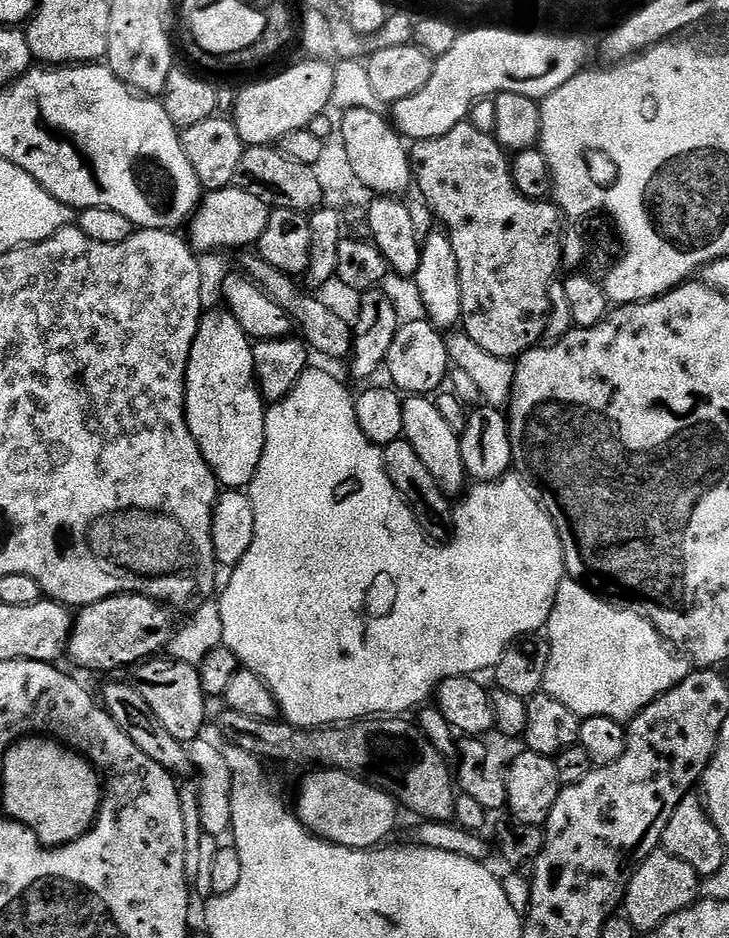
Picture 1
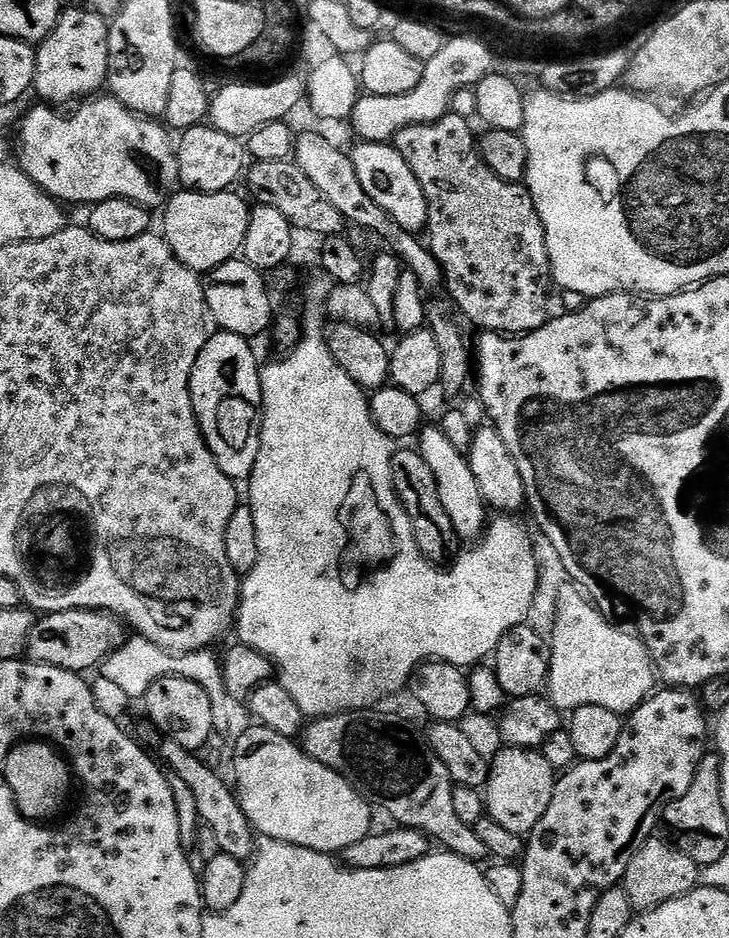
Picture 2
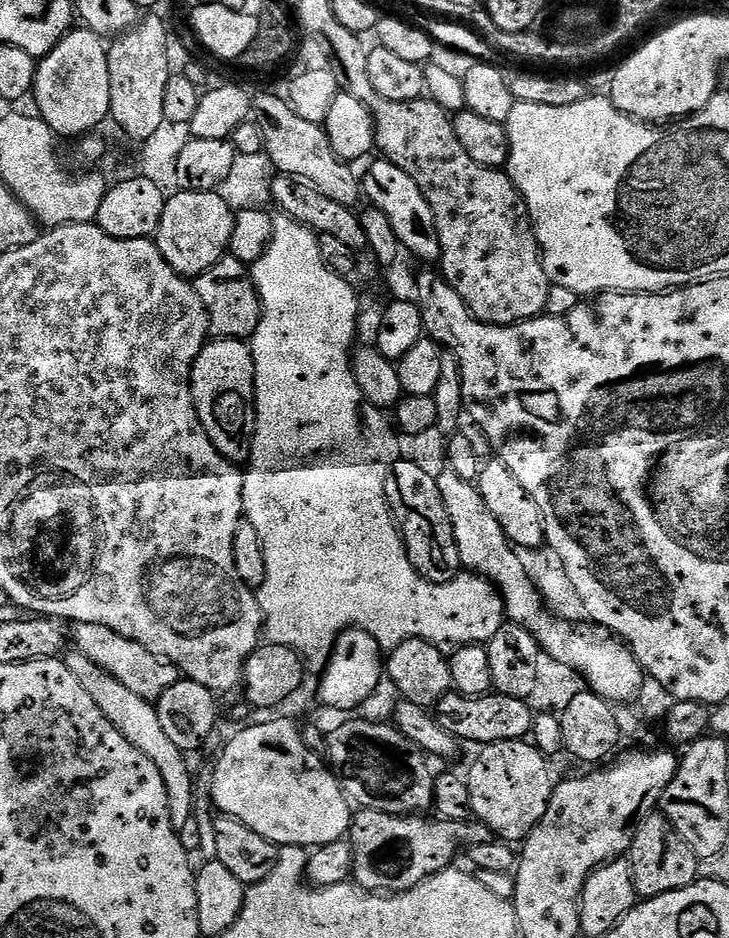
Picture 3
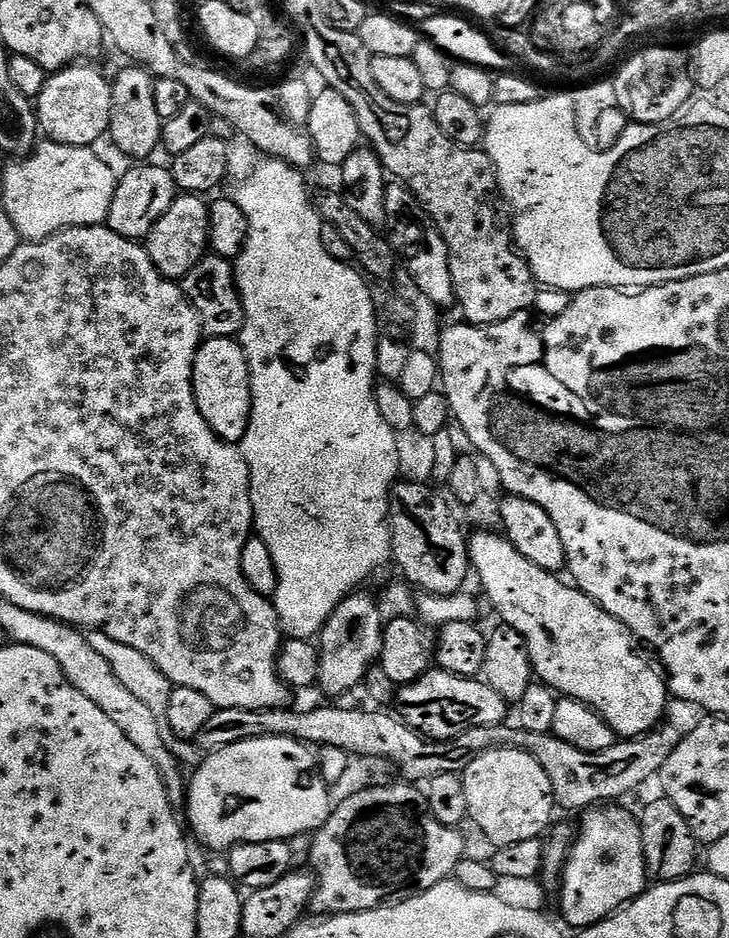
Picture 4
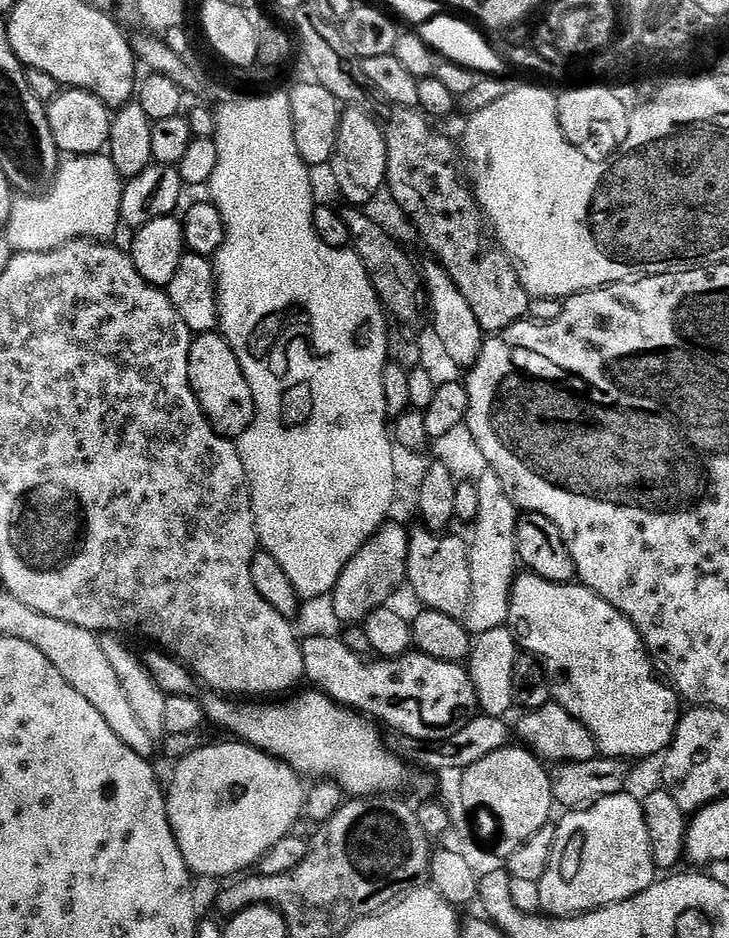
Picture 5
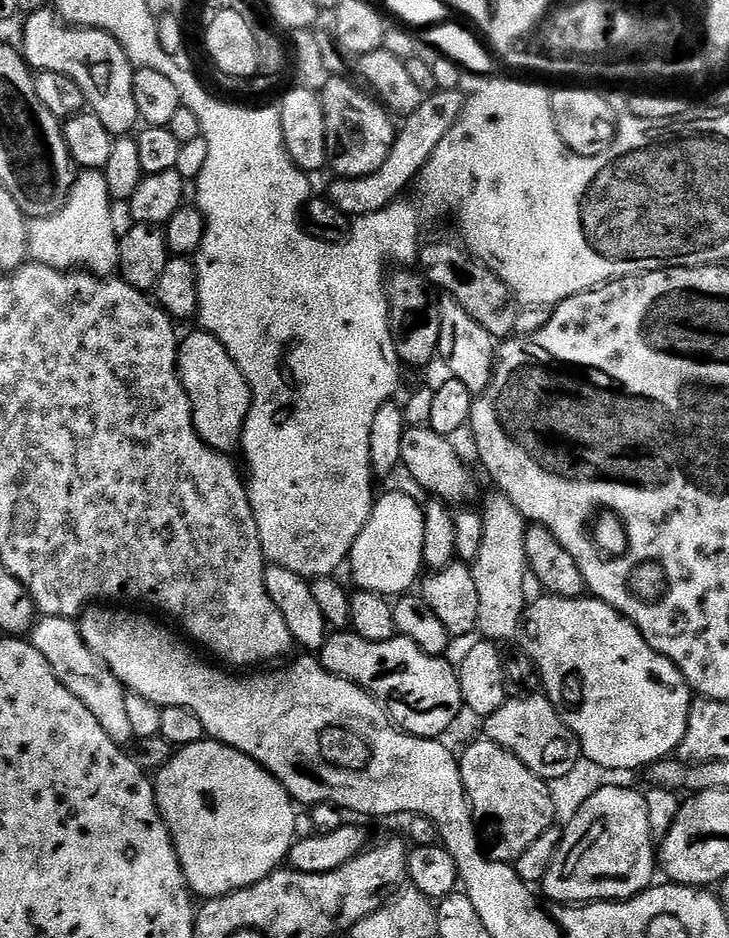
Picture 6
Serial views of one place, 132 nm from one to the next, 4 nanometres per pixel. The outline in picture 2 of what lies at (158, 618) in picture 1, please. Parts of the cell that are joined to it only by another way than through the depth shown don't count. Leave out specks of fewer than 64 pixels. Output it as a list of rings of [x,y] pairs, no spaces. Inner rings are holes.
[[[75,608],[74,610],[66,610],[65,612],[50,612],[41,615],[33,623],[28,635],[26,656],[29,661],[38,664],[49,664],[50,666],[58,666],[67,672],[88,674],[91,668],[92,671],[99,669],[100,663],[110,654],[114,654],[114,650],[118,650],[118,646],[122,646],[125,639],[126,625],[124,621],[113,616],[111,612],[93,612],[90,608]]]

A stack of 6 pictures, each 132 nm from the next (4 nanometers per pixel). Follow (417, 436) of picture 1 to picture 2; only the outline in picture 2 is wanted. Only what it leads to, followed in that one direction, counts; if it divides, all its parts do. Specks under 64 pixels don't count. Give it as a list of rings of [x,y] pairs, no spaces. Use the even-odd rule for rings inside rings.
[[[440,426],[421,427],[419,437],[420,457],[430,466],[430,474],[434,474],[434,482],[438,482],[438,502],[442,502],[450,522],[454,526],[461,541],[475,541],[485,531],[490,520],[490,512],[482,498],[482,490],[478,490],[478,482],[474,479],[474,470],[470,470],[467,455],[458,450],[458,446],[450,443]]]

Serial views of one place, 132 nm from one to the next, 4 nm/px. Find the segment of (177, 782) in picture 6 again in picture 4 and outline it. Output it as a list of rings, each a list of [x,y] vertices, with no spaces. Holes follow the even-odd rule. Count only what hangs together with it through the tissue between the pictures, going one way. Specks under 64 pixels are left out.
[[[292,736],[234,742],[234,746],[209,752],[203,759],[186,784],[187,827],[220,854],[236,844],[291,841],[303,832],[315,833],[332,813],[329,785],[313,771],[313,749]]]

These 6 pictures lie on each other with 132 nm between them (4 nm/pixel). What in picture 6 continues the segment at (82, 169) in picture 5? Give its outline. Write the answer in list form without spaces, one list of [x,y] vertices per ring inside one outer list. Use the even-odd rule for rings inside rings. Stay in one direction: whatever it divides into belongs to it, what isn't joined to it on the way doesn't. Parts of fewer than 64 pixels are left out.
[[[81,171],[72,183],[62,210],[29,223],[29,257],[51,268],[83,270],[94,276],[111,277],[118,268],[118,231],[112,221],[112,207],[114,201],[103,171]]]

